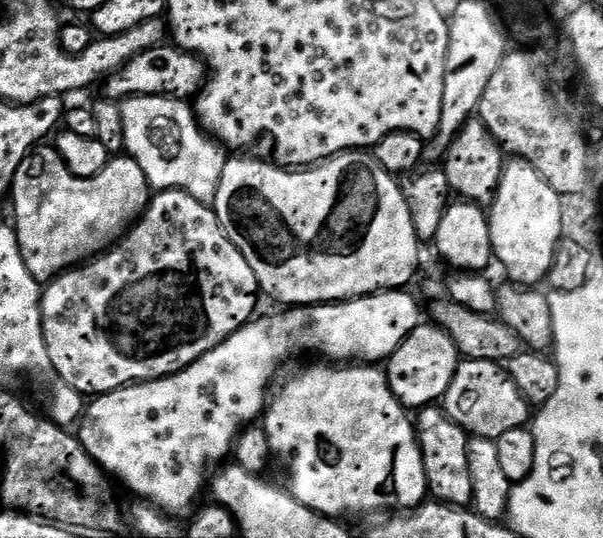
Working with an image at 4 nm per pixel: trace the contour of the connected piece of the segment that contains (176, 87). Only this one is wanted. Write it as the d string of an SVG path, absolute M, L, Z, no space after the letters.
M162 42L151 50L143 50L135 58L131 58L111 73L104 81L104 95L110 100L124 102L131 96L172 96L177 98L193 98L201 91L207 75L205 63L200 56L192 52L184 52L169 42Z

